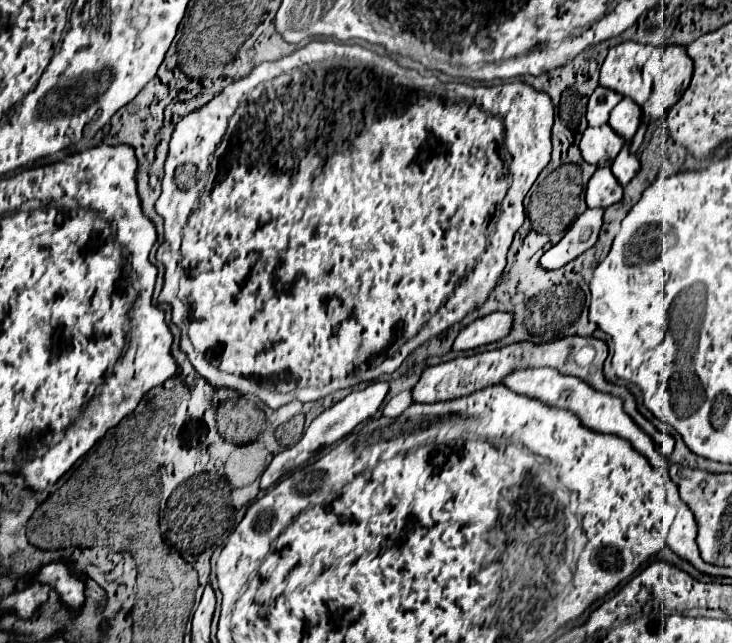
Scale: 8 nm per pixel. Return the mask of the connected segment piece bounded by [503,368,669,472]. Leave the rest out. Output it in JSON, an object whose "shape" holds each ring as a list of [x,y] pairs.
{"shape":[[[523,368],[523,370],[513,370],[513,372],[509,372],[503,378],[503,384],[509,386],[517,394],[525,394],[525,396],[537,398],[537,400],[541,400],[541,402],[545,402],[549,406],[559,406],[559,408],[575,412],[581,418],[581,422],[585,422],[587,428],[591,428],[595,432],[605,432],[605,434],[613,432],[613,434],[629,440],[633,444],[633,448],[637,452],[641,452],[655,470],[659,470],[659,472],[669,470],[669,462],[655,452],[653,440],[645,432],[641,432],[641,428],[637,428],[633,424],[633,420],[629,420],[629,416],[623,410],[623,400],[621,398],[611,396],[611,394],[601,394],[601,392],[593,390],[589,384],[585,384],[583,380],[579,380],[575,376],[565,376],[565,374],[557,372],[555,368]]]}

